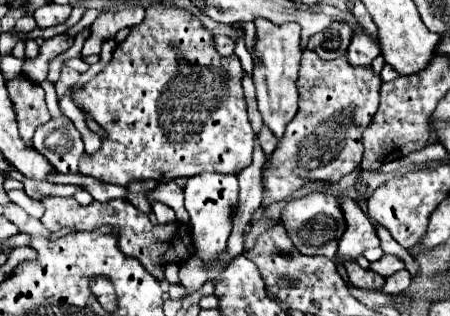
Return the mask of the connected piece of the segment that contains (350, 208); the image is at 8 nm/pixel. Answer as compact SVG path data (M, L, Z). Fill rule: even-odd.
M341 195L339 207L347 221L347 229L345 229L343 237L339 239L339 255L337 255L335 263L343 265L345 259L355 261L359 255L363 255L365 249L379 247L379 239L373 229L373 223L351 197Z

